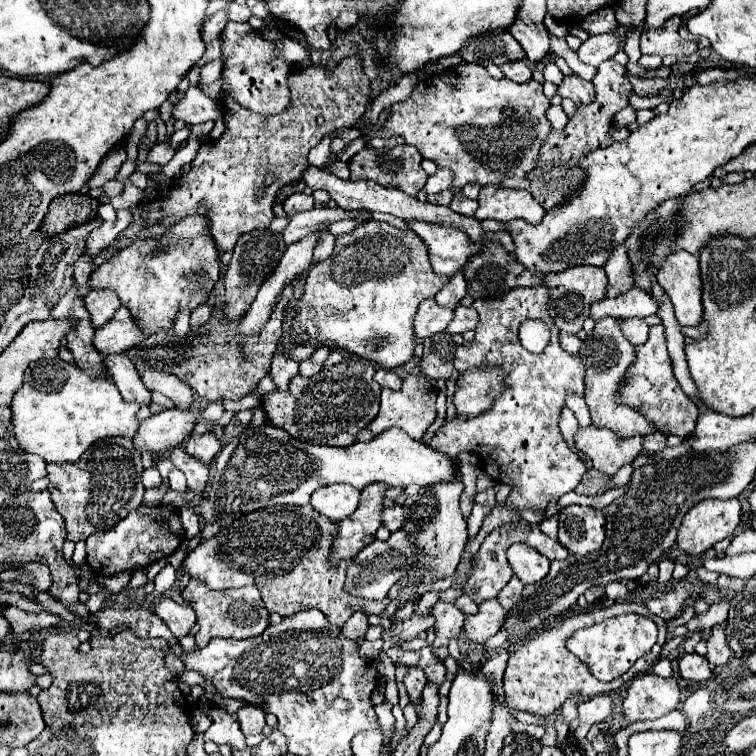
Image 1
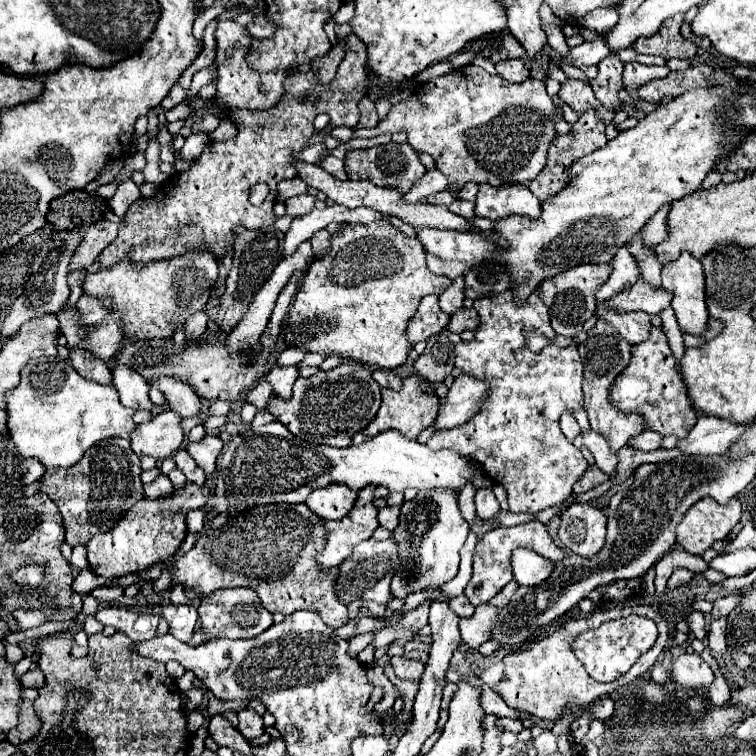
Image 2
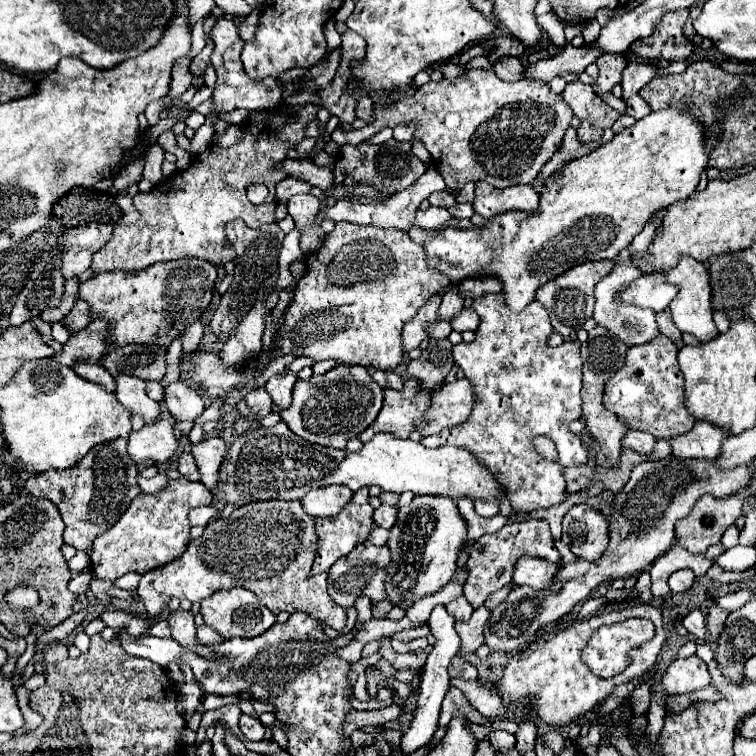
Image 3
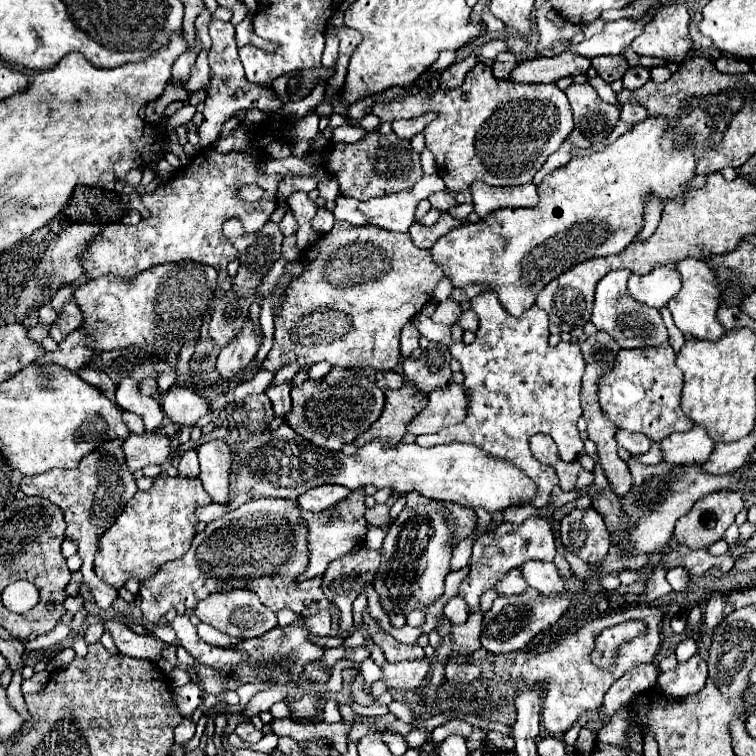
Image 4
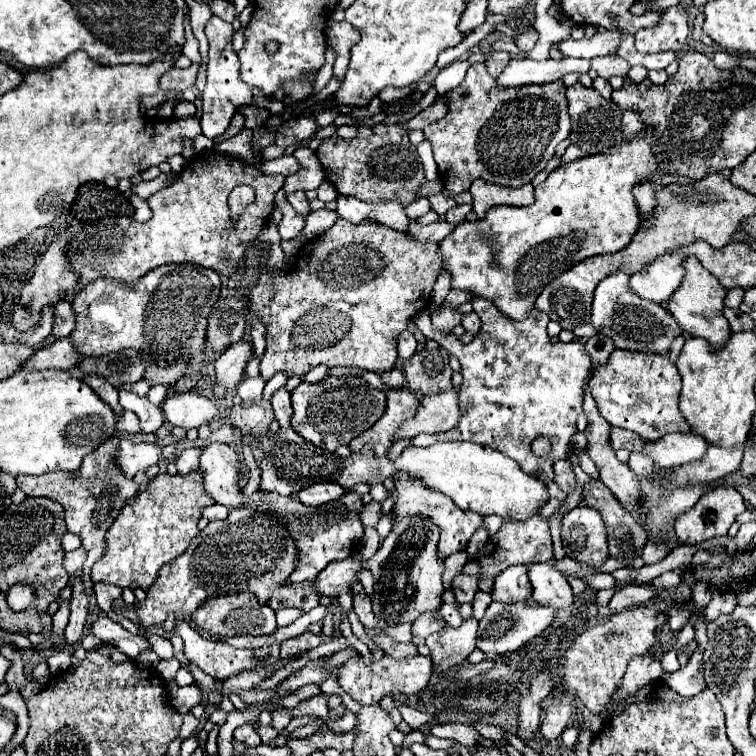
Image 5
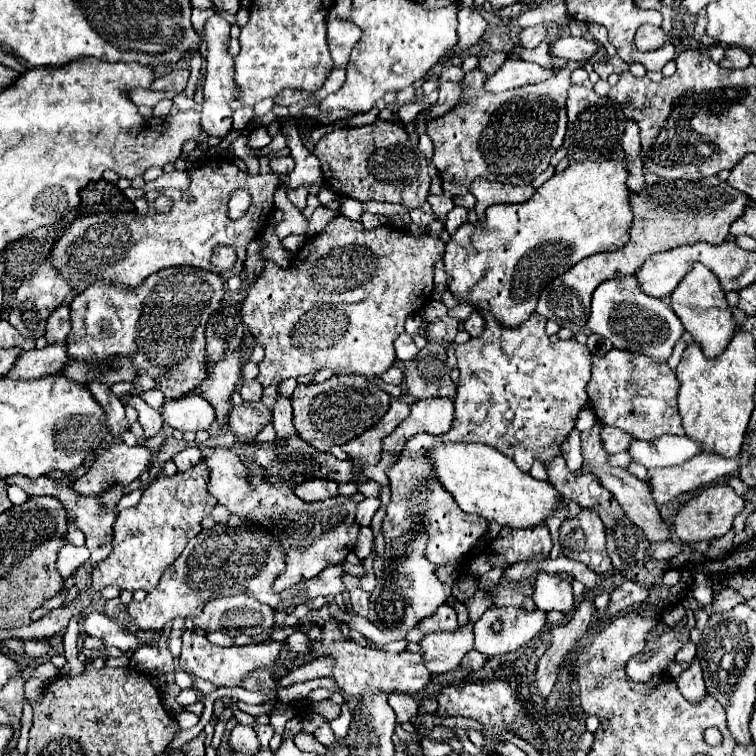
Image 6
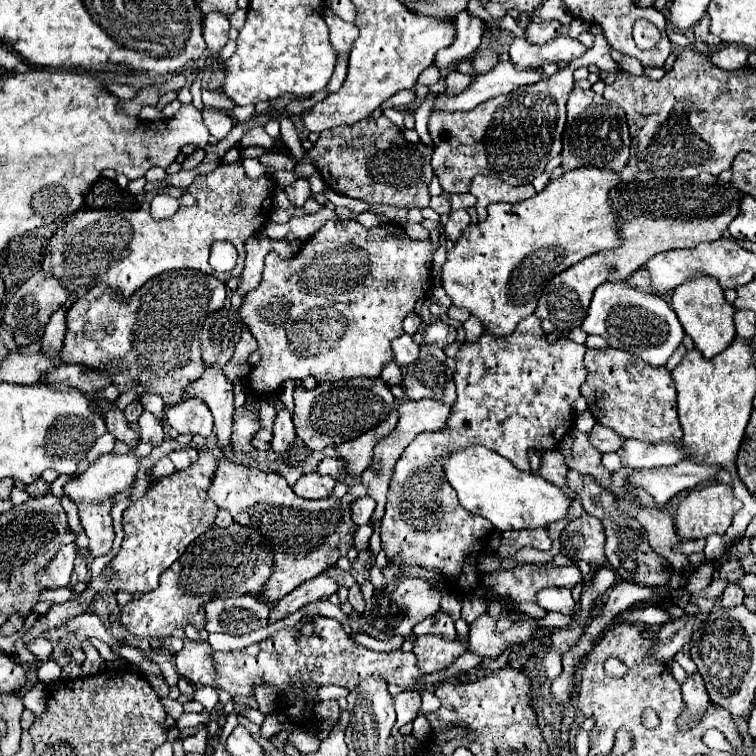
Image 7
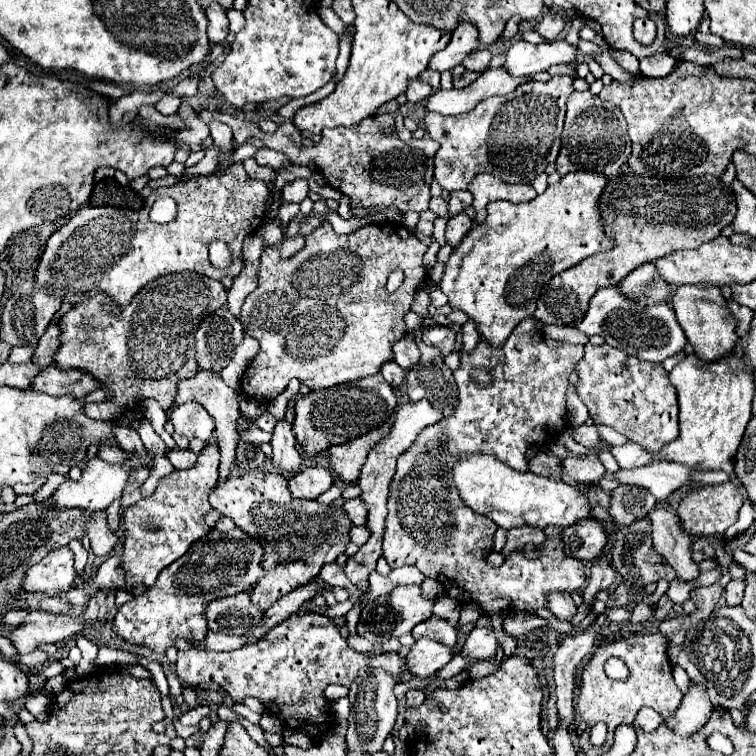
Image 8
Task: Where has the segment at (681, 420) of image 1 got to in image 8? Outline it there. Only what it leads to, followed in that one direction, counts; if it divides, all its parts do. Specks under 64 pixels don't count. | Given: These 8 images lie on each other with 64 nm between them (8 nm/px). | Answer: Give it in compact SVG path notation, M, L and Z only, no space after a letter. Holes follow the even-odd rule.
M586 344L576 370L580 374L578 396L588 406L590 418L596 424L612 426L650 452L658 452L664 444L678 438L676 388L670 384L668 372L662 364L638 360L636 356L628 356L608 344Z

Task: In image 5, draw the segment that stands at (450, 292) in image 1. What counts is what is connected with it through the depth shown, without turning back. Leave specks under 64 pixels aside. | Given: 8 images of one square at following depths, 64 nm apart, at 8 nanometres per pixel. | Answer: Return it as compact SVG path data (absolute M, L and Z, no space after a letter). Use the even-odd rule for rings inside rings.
M442 308L440 312L436 312L436 314L432 314L432 326L436 328L436 330L442 330L442 332L446 332L446 334L452 334L452 330L454 330L454 326L458 326L460 324L460 314L456 312L456 310L448 310L448 308Z

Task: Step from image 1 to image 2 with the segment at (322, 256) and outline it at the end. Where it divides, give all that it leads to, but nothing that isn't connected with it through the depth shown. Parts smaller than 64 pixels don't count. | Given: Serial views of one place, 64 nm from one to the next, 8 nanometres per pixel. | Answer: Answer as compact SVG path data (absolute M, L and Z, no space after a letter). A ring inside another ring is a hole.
M322 229L312 236L312 251L316 258L326 256L330 252L330 238L331 235L326 229Z

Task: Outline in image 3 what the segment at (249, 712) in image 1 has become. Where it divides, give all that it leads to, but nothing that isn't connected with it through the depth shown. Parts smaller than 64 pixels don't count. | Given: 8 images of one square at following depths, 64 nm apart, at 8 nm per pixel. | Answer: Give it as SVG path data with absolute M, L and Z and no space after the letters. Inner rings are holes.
M246 714L240 716L238 728L240 728L240 734L242 734L246 740L264 740L264 732L266 732L264 726L262 726L258 720L254 720L254 718L246 716Z

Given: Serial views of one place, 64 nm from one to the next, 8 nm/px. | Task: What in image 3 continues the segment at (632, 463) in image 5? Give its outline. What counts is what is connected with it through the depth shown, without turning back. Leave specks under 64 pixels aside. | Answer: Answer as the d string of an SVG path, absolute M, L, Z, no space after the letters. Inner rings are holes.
M659 440L656 442L651 453L651 461L658 461L671 455L670 444L667 440Z

